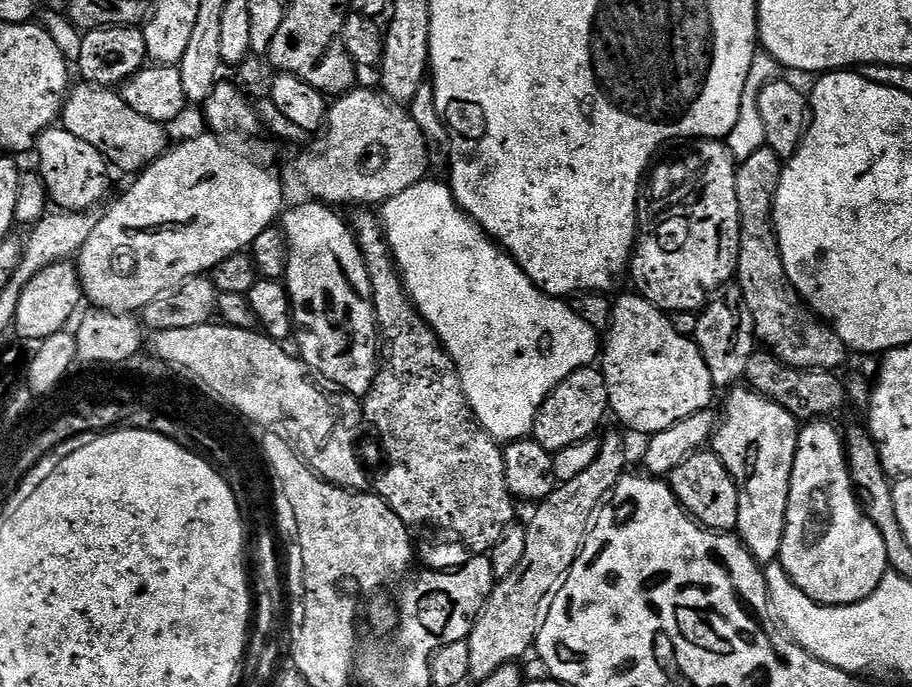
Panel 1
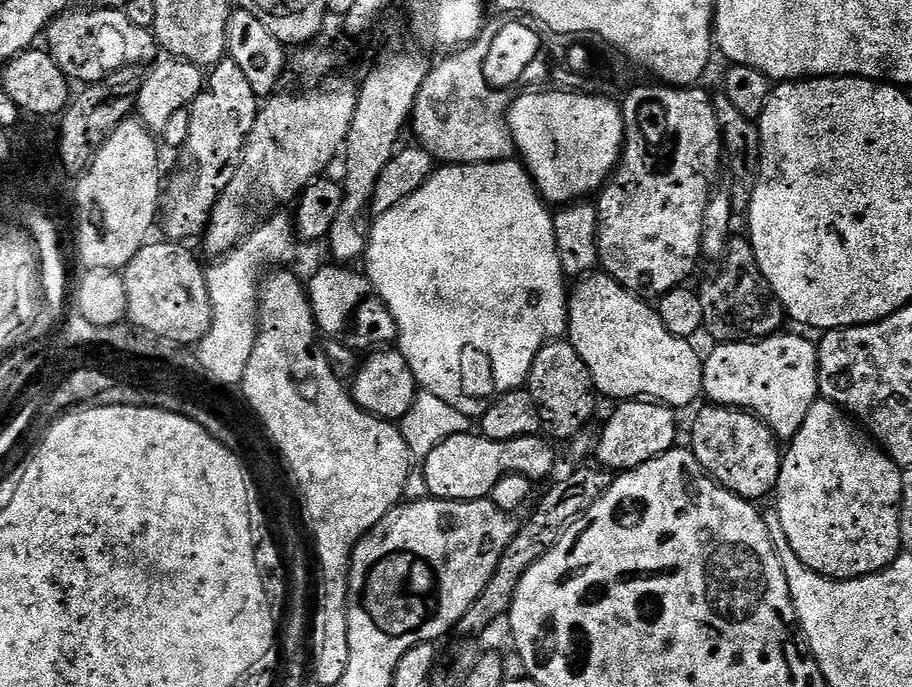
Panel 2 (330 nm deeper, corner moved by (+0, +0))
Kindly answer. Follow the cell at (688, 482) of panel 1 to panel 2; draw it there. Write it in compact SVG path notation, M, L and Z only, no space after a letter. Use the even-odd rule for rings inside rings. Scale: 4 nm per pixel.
M709 403L692 420L692 444L690 451L700 464L700 471L711 480L722 485L727 492L733 492L744 500L760 502L763 496L771 497L776 490L776 483L780 477L780 462L782 448L776 435L758 419L757 416L742 408L727 408L721 404Z

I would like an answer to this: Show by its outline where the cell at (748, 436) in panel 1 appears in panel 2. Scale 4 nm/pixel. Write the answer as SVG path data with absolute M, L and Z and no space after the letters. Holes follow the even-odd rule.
M777 334L767 336L765 340L737 342L735 344L716 344L704 361L704 391L705 397L714 404L727 408L742 408L757 416L774 435L777 441L791 442L802 430L802 422L806 422L806 414L810 414L810 406L820 396L818 382L818 351L817 345L812 344L804 336L784 336Z

